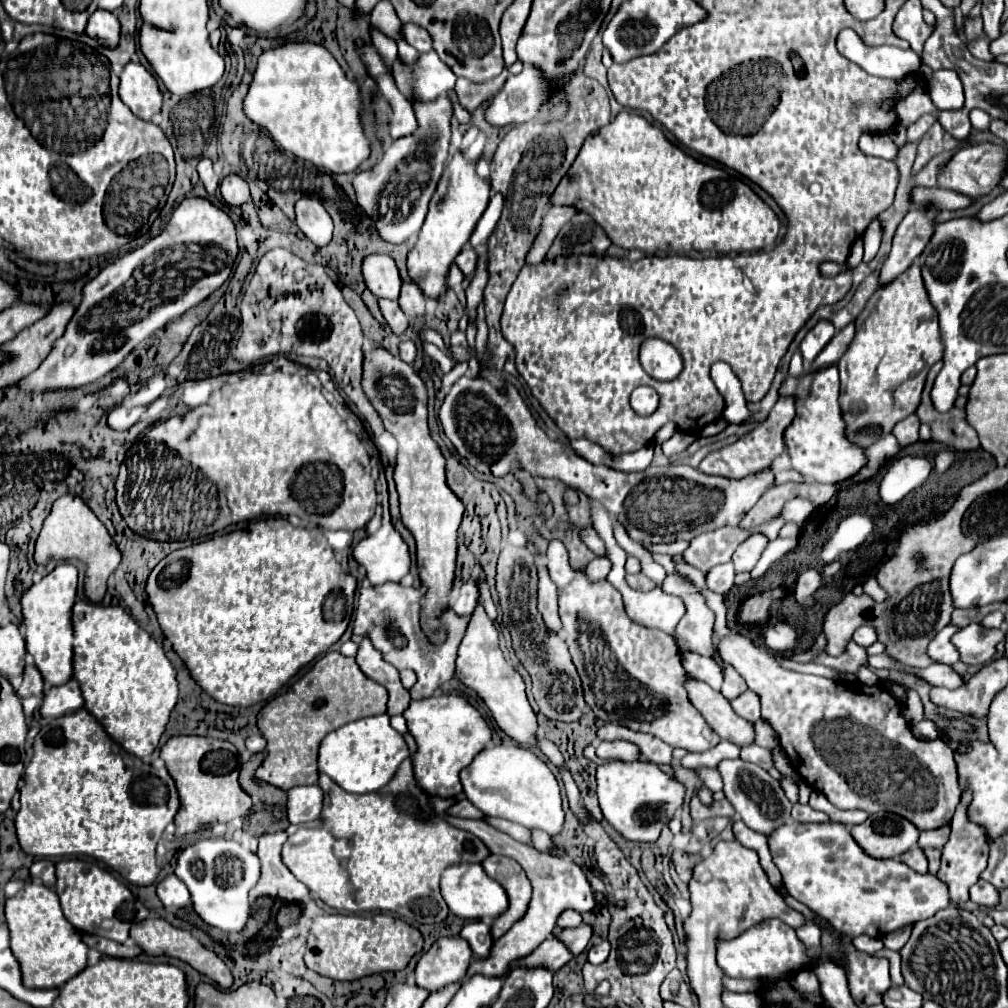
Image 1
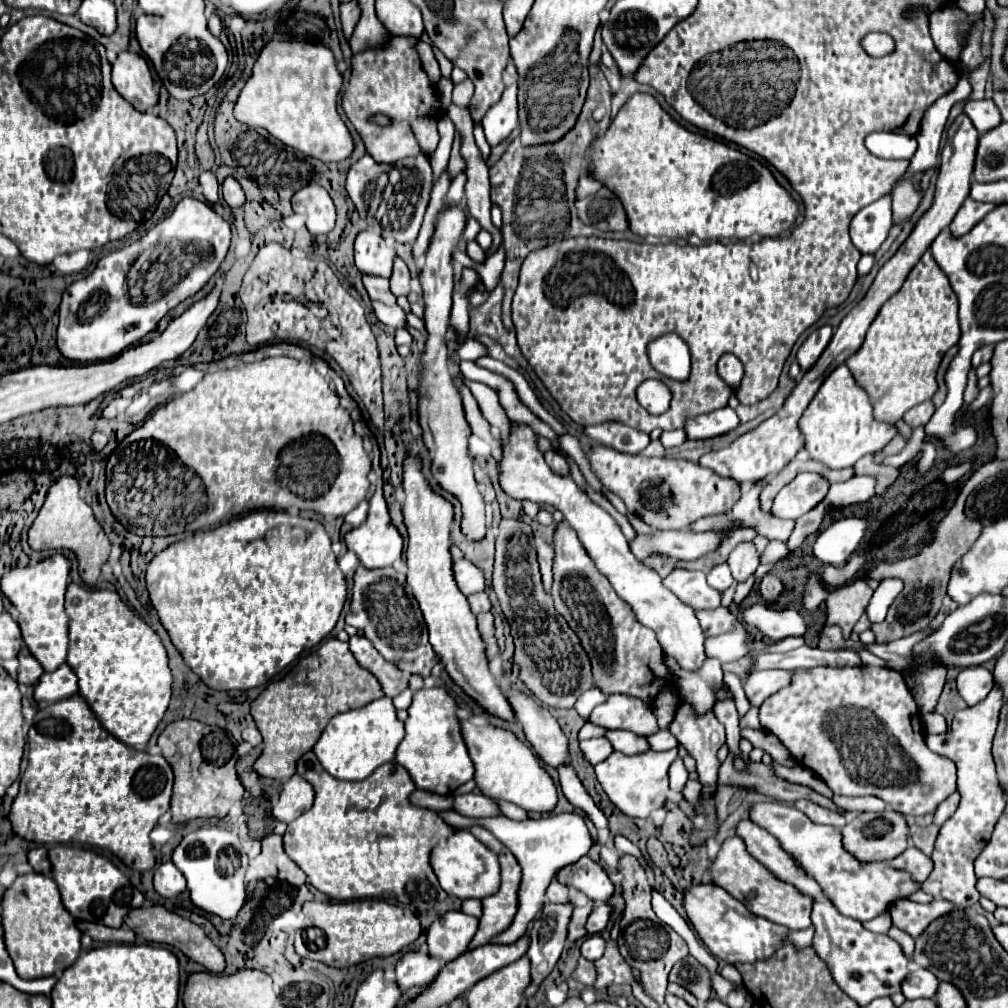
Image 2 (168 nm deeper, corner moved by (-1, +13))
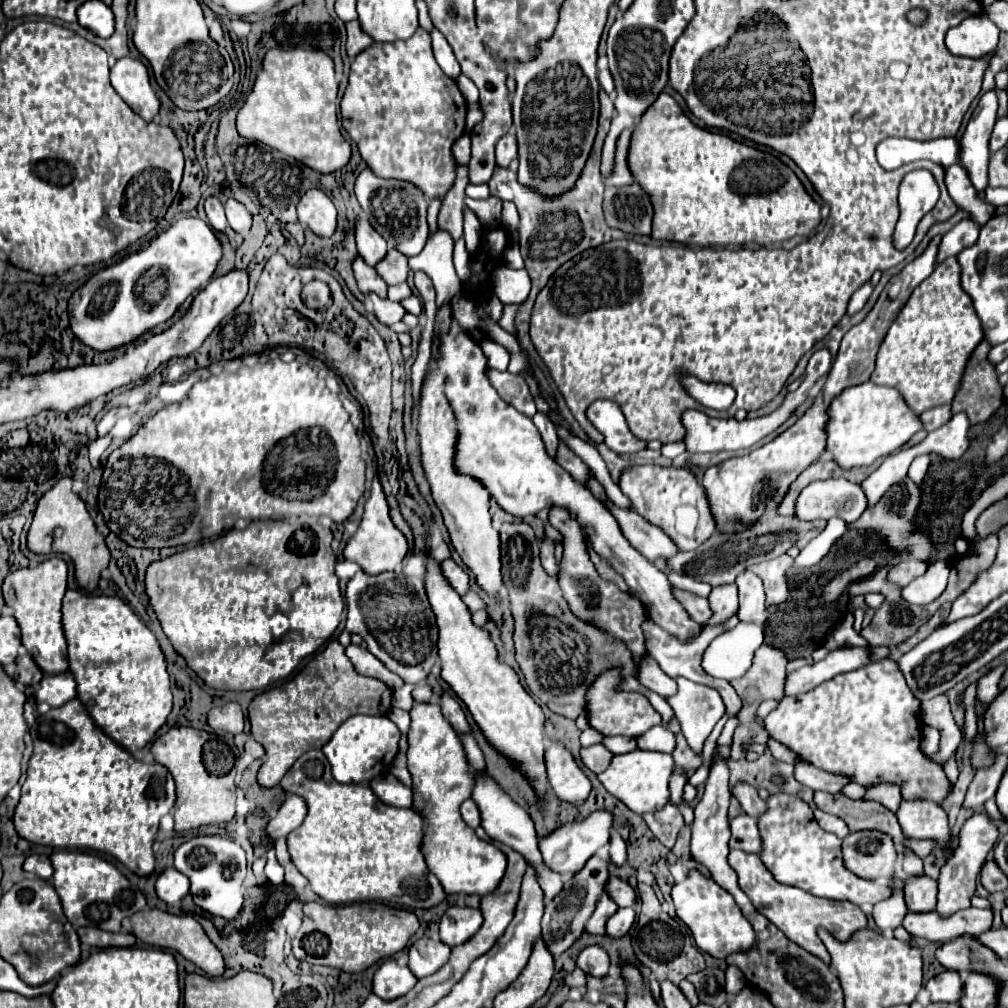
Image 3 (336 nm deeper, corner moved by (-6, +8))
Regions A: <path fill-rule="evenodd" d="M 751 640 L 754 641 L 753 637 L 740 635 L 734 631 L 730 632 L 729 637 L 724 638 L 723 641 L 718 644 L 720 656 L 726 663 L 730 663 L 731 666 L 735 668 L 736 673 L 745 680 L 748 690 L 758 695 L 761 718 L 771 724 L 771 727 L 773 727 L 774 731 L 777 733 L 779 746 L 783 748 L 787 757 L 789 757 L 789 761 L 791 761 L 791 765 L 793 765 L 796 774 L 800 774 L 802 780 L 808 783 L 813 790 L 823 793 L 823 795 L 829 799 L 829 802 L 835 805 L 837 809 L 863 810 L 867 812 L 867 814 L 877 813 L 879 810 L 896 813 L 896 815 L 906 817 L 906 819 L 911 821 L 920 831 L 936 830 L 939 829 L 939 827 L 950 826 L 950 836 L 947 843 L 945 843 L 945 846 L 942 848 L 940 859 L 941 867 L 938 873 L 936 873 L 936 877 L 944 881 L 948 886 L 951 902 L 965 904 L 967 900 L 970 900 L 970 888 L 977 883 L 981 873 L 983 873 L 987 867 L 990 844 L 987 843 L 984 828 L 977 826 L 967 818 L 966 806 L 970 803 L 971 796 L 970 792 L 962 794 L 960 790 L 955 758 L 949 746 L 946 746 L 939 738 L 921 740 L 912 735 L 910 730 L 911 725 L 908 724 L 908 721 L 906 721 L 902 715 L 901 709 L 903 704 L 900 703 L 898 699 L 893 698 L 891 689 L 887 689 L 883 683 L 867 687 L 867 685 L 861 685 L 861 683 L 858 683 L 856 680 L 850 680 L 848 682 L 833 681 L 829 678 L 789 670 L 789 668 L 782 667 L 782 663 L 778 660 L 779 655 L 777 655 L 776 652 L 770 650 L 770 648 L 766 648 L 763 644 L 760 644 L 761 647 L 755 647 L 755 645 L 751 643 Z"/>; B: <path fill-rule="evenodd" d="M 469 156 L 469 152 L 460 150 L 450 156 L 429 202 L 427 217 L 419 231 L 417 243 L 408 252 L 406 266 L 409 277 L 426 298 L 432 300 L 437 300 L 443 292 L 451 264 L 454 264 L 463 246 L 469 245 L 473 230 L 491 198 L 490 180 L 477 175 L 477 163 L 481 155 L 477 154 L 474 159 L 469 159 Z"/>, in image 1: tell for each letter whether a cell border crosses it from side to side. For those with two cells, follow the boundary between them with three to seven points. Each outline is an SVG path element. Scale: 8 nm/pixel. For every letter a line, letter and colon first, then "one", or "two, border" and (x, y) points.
A: two, border (962, 794), (952, 815), (950, 825)
B: one

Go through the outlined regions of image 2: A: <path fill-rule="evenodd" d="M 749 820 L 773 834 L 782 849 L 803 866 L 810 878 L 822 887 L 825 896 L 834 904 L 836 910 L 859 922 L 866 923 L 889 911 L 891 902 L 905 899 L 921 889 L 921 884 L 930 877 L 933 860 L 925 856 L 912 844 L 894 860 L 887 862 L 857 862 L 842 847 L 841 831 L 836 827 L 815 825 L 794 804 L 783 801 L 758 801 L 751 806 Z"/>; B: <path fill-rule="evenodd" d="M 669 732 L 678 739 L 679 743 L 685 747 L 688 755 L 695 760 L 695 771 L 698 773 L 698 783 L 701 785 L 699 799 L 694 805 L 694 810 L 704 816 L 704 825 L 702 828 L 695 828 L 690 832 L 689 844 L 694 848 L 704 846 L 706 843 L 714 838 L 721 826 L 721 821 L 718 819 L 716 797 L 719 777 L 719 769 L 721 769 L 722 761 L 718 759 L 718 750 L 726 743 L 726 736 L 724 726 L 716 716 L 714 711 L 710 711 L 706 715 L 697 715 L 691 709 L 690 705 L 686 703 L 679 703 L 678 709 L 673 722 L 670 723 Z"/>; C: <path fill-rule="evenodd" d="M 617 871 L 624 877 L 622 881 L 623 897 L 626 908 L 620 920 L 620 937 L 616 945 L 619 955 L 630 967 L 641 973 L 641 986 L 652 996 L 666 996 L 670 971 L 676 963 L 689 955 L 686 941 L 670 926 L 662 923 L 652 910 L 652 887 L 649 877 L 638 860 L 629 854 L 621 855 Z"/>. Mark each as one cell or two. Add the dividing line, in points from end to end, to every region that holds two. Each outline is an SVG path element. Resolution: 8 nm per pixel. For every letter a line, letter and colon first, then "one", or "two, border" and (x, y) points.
A: two, border (889, 863), (895, 869), (906, 872), (916, 884), (920, 885)
B: one
C: one

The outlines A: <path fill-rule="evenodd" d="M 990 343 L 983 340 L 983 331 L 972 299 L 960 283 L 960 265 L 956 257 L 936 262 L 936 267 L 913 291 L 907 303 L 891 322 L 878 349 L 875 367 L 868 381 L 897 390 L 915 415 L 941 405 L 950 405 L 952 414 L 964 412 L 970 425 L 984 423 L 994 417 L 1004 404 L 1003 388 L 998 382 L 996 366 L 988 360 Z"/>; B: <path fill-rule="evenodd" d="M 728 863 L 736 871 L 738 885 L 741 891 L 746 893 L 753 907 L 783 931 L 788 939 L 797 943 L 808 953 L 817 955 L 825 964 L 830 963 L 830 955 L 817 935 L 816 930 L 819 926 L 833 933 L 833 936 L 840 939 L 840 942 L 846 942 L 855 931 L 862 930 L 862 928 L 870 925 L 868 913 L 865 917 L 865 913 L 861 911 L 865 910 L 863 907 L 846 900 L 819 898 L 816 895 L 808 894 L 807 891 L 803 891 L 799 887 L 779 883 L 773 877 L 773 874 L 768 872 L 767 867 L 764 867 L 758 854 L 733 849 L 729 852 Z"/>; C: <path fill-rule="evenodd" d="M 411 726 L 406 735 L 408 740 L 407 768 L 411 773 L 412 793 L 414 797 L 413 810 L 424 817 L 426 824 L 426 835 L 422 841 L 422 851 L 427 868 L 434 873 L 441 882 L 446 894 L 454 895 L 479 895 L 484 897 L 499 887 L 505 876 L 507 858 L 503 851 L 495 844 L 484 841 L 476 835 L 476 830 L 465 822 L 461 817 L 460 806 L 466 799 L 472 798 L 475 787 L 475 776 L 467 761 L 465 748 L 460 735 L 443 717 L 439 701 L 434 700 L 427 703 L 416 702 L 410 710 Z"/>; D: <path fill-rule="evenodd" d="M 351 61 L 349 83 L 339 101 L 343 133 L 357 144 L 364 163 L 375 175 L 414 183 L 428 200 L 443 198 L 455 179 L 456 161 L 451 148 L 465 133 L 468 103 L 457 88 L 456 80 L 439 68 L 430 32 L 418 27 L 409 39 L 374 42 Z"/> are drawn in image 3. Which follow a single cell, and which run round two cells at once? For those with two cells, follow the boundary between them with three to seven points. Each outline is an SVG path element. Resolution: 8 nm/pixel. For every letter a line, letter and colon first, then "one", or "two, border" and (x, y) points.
A: two, border (982, 339), (966, 361), (950, 404)
B: one
C: one
D: one

